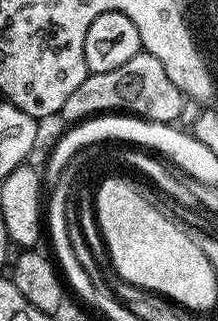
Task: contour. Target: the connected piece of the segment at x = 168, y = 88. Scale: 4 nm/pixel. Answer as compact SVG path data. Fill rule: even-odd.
M140 49L137 57L125 61L117 69L108 69L106 73L84 74L71 87L69 98L65 105L61 105L58 118L64 119L67 125L74 125L97 115L118 113L139 116L149 122L174 124L183 111L184 102L181 89L177 89L177 85L173 85L173 80L165 74L165 65L161 65L153 53Z

